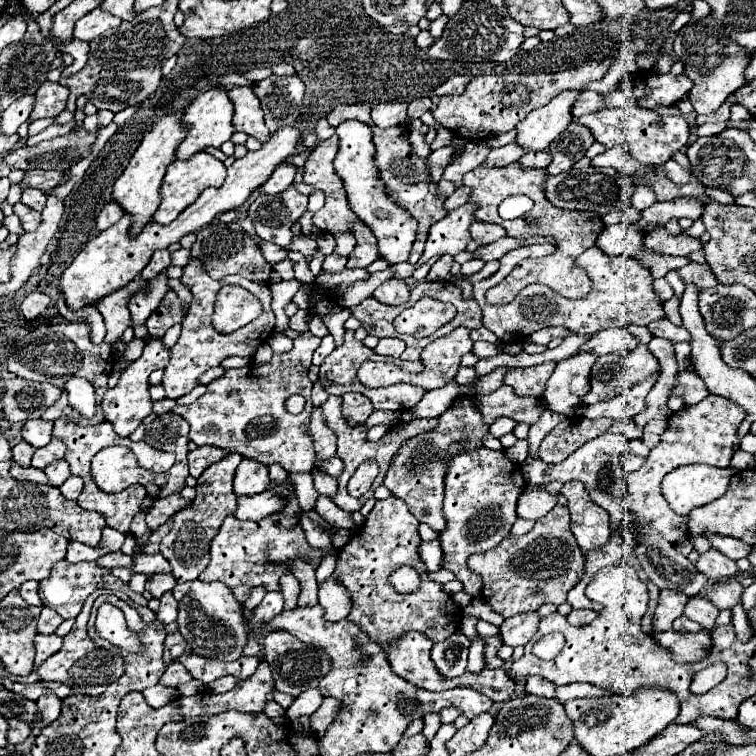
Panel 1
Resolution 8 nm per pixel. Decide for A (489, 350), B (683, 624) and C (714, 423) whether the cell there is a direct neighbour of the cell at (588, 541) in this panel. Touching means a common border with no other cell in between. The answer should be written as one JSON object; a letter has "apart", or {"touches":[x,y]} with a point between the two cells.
{"A":"apart","B":"apart","C":{"touches":[602,544]}}

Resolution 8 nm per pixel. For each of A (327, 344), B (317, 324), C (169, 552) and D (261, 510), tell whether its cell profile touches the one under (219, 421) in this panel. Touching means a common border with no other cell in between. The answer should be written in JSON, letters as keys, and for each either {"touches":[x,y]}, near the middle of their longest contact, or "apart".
{"A":{"touches":[314,352]},"B":{"touches":[314,334]},"C":{"touches":[236,453]},"D":"apart"}

